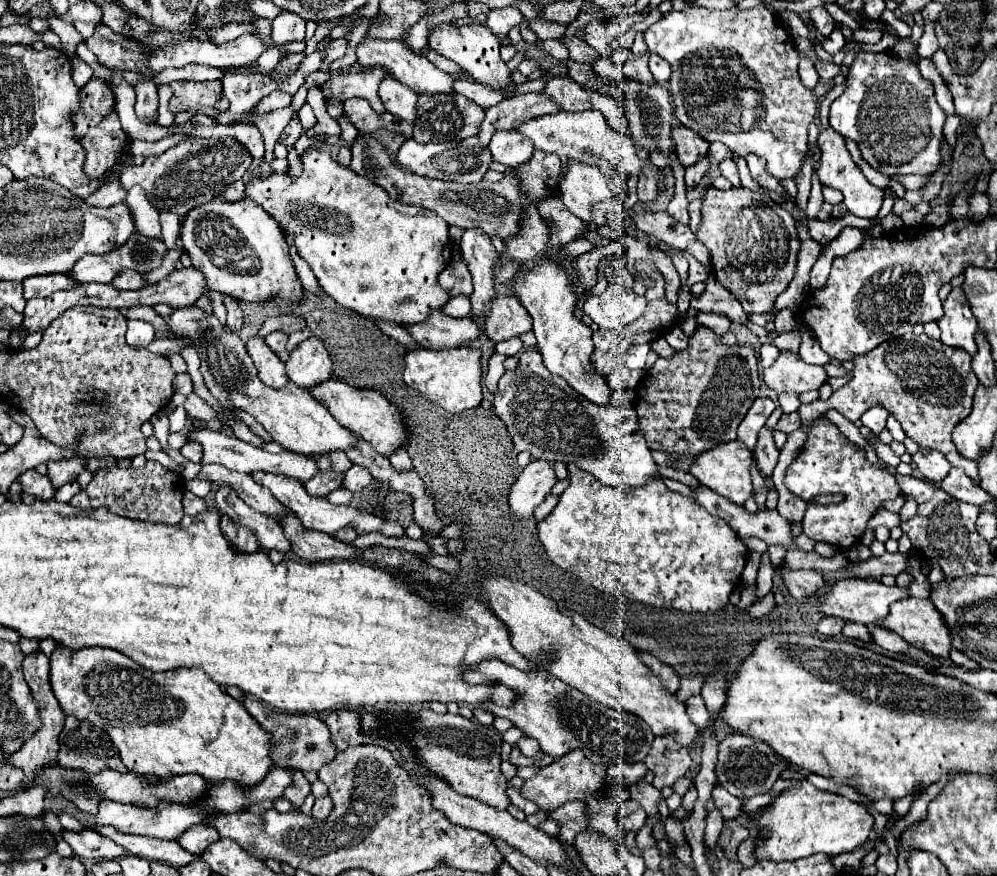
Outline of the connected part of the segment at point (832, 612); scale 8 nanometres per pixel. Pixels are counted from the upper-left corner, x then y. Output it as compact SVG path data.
M845 578L833 584L833 588L821 598L821 610L827 616L837 616L849 622L859 622L865 626L877 626L881 620L885 620L889 606L893 602L909 598L909 586L885 586L879 580L861 580L861 578Z

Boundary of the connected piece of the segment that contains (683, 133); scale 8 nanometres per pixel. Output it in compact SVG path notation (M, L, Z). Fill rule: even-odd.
M677 124L673 130L673 140L677 144L677 156L683 166L699 162L709 152L709 144L705 142L705 138L697 138L697 134L693 134L693 130L689 130L687 126Z

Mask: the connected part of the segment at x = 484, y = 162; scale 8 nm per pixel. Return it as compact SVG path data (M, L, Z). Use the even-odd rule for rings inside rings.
M475 136L459 140L455 144L449 144L449 142L445 142L445 144L419 144L411 138L399 148L399 152L395 156L395 162L401 168L411 170L413 174L421 174L427 178L439 178L439 180L453 180L453 182L463 182L463 184L479 182L483 178L483 174L487 172L491 160L493 158L491 158L489 148L483 148Z

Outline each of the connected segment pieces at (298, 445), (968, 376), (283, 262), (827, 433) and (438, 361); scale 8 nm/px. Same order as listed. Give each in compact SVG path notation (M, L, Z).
M185 306L177 308L173 316L165 318L165 322L177 336L195 340L197 352L205 356L205 370L201 370L201 374L217 402L225 408L243 408L245 412L255 416L257 422L263 424L263 428L271 434L273 442L281 444L285 450L303 452L309 456L329 456L337 450L347 452L349 448L357 446L357 436L337 424L329 410L319 404L309 390L301 390L301 386L293 382L283 390L265 386L257 378L257 370L247 354L245 344L235 332L225 330L225 326L215 316L207 316L195 306Z
M905 334L883 342L869 354L853 356L851 362L855 364L855 376L851 382L833 392L827 400L829 408L835 408L855 422L865 410L881 404L901 422L905 434L915 440L919 448L931 448L945 454L951 466L963 468L975 482L979 482L977 464L961 460L955 444L951 442L953 428L971 414L973 394L979 386L971 370L971 356L965 354L965 350L943 346L927 334Z
M215 196L211 202L195 206L181 224L181 242L193 266L205 274L211 290L247 302L277 296L279 306L287 306L301 296L301 282L295 274L283 230L271 214L249 198L225 202L223 196Z
M819 418L811 426L803 450L787 468L785 486L805 502L811 502L819 494L835 494L835 492L845 494L845 502L839 504L829 506L809 504L803 518L803 532L811 540L827 542L843 550L855 546L861 540L867 520L879 510L879 506L885 500L893 500L901 494L893 474L871 466L865 460L865 456L855 450L855 444L849 442L827 418Z
M417 348L405 356L405 374L403 380L409 388L427 396L433 404L441 406L451 414L475 408L481 404L481 352L477 348L451 348L451 350L425 350Z

